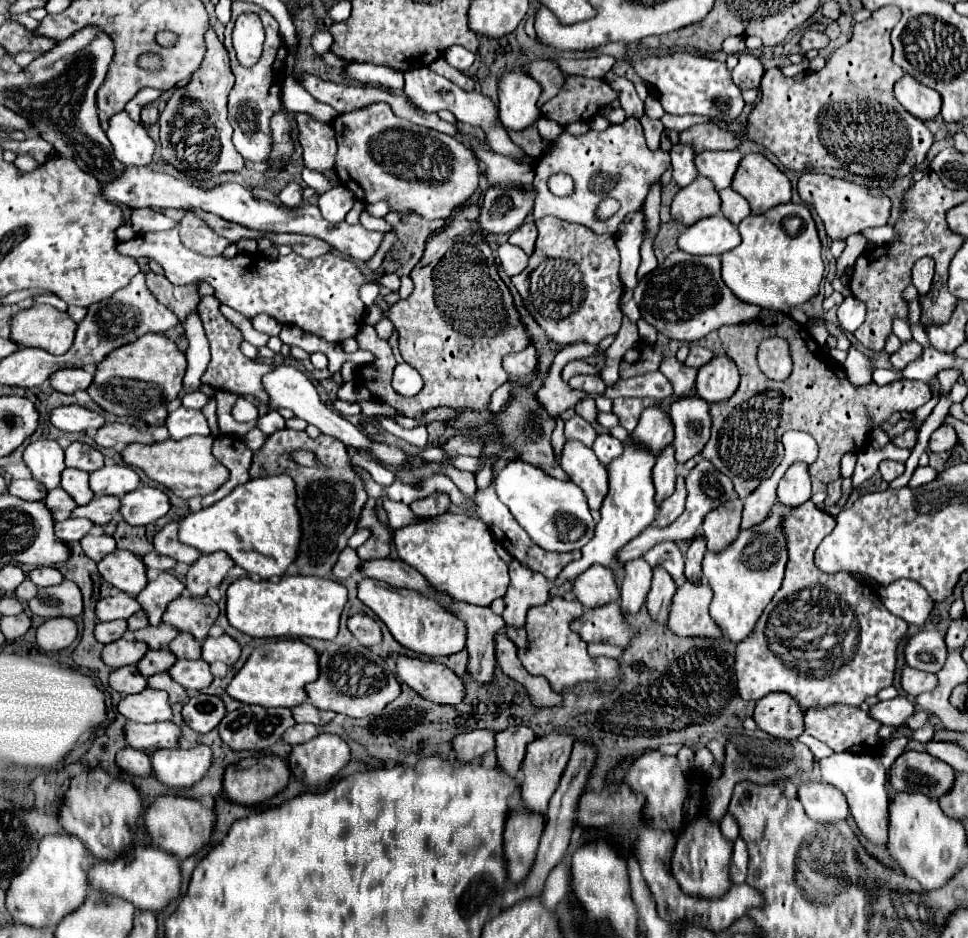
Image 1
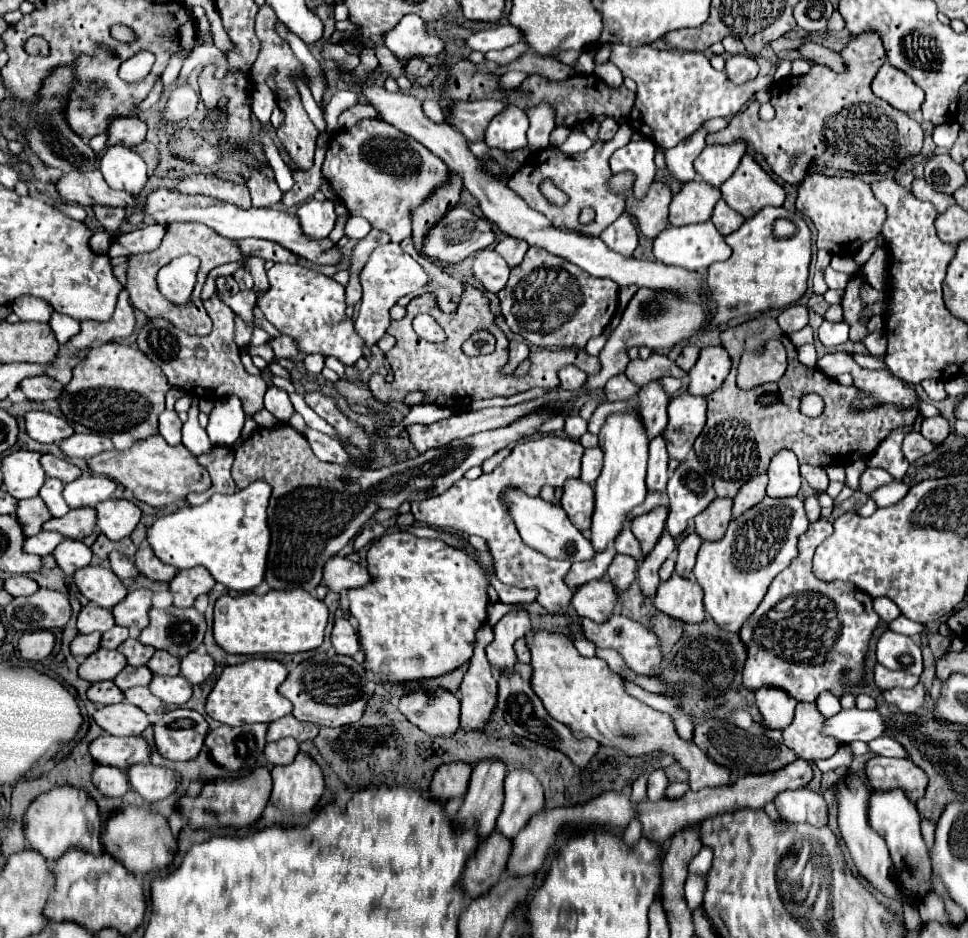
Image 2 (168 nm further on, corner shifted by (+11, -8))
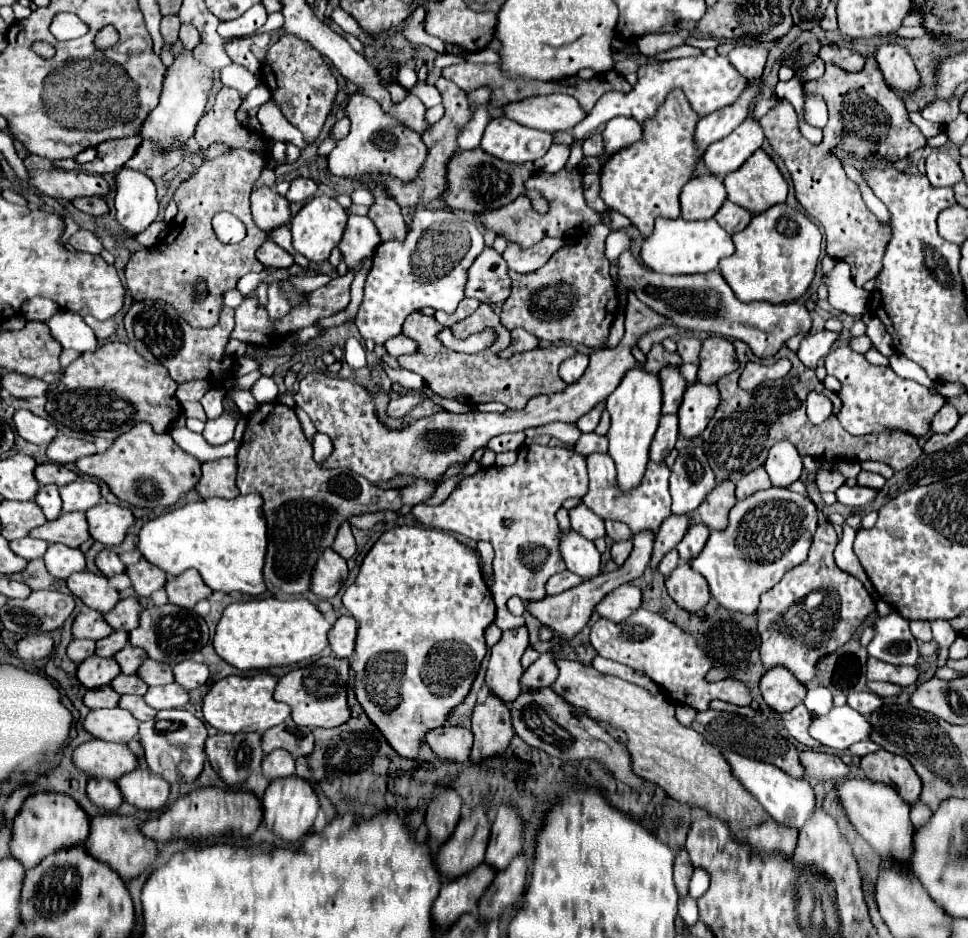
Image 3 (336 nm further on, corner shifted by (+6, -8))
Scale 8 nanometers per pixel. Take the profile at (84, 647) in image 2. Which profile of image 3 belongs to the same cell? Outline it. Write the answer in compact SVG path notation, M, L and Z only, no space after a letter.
M72 640L66 648L66 656L72 662L80 664L82 660L86 660L88 656L94 654L94 646L96 646L96 642L92 642L92 640Z

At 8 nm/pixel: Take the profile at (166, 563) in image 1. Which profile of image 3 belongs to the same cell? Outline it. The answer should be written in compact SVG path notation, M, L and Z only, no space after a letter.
M104 548L98 556L96 556L96 568L106 576L106 578L112 578L116 574L122 574L126 570L126 566L122 564L122 560L118 558L116 552Z

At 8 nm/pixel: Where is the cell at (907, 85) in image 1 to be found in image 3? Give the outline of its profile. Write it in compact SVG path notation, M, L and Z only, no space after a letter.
M882 44L876 48L876 62L884 74L886 84L890 84L894 90L914 92L920 86L920 76L916 72L916 66L900 44Z

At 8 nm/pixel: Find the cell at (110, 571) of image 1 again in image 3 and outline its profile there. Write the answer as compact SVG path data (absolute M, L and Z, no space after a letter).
M78 572L66 578L68 590L80 598L88 608L106 614L118 602L118 592L108 584L108 578L92 572Z

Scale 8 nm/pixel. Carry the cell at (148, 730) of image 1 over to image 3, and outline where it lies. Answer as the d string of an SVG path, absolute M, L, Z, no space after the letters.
M90 740L72 752L72 762L88 778L104 778L116 782L136 768L136 756L128 746Z

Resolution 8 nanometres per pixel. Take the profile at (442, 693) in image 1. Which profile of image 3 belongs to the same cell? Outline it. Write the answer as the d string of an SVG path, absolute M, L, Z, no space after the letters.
M450 726L444 730L430 730L426 736L426 742L440 760L462 764L470 758L472 732L458 726Z

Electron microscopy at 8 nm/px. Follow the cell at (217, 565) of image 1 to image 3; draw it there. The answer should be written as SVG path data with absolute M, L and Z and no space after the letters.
M186 570L184 574L170 578L164 586L168 600L176 606L184 606L184 608L194 608L200 600L208 598L212 594L212 590L208 590L208 586L204 586L200 574L196 574L196 570Z

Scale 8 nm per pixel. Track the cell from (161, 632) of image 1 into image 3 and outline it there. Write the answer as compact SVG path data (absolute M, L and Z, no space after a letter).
M124 646L124 650L120 650L114 660L118 662L122 674L136 674L140 662L146 658L144 650L136 648L136 646Z

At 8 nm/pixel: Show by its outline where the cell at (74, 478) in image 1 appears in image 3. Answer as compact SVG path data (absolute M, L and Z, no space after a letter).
M42 486L34 498L34 502L42 508L46 520L56 520L60 516L60 494L58 494L58 486Z

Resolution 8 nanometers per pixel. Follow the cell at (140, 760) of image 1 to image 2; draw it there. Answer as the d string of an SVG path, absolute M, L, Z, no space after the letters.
M97 766L93 772L93 784L111 798L121 798L131 788L127 770L115 768L115 766Z

